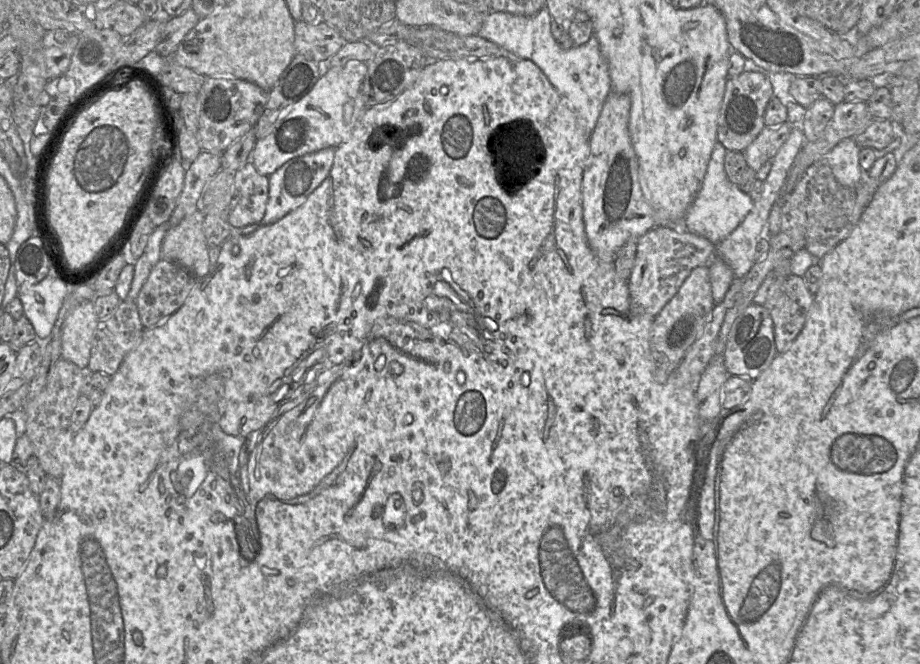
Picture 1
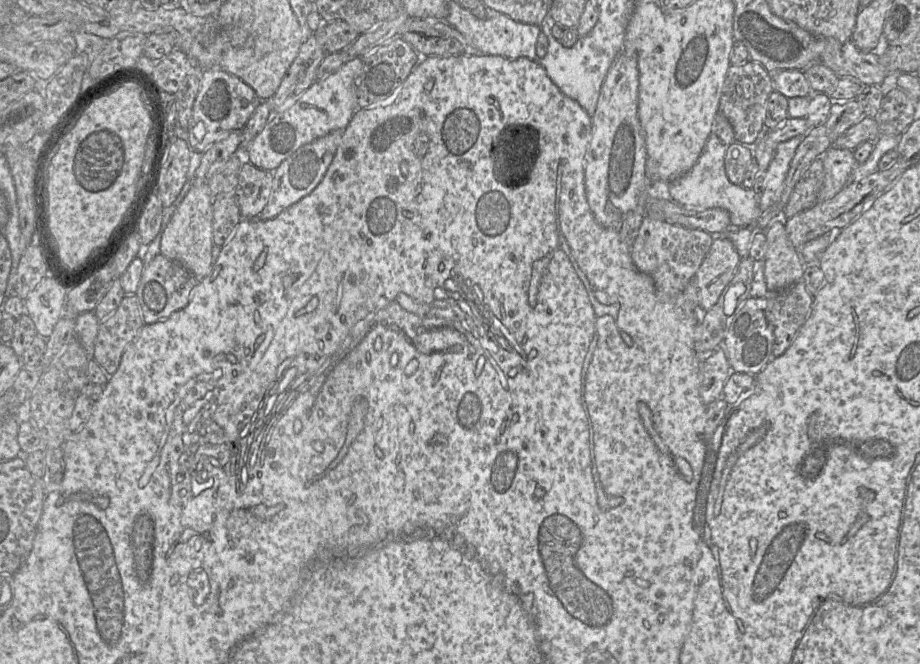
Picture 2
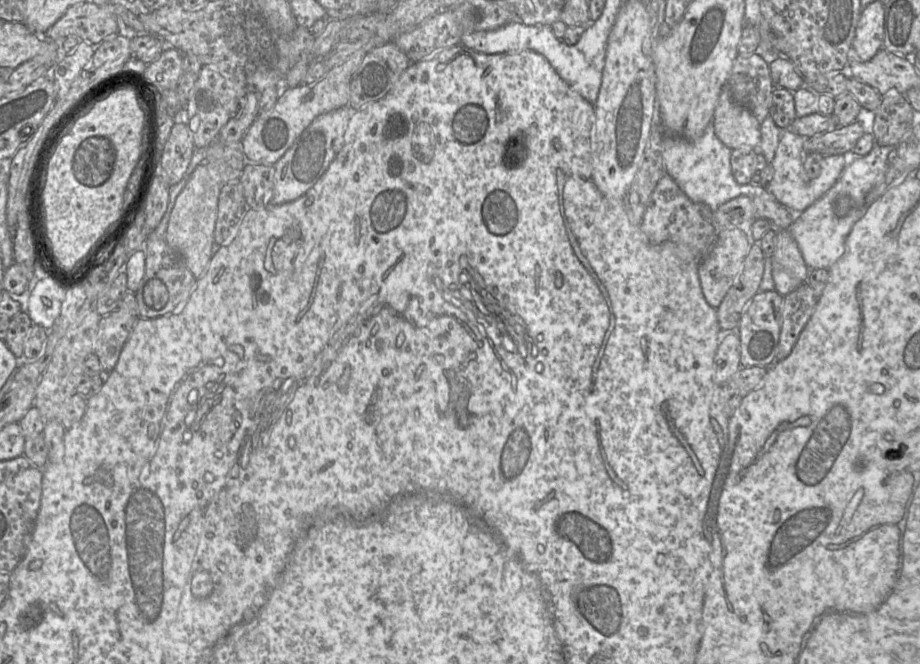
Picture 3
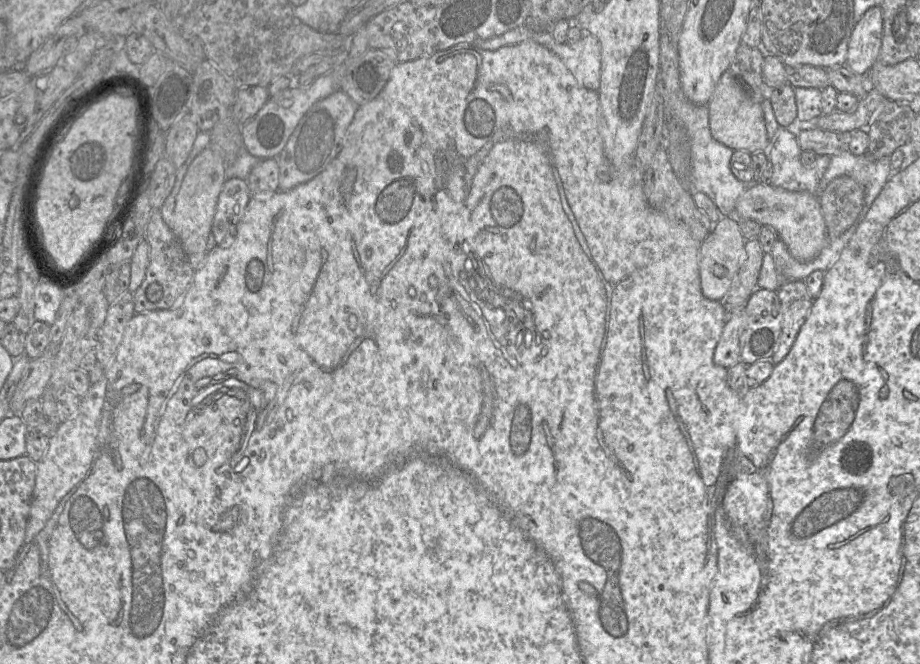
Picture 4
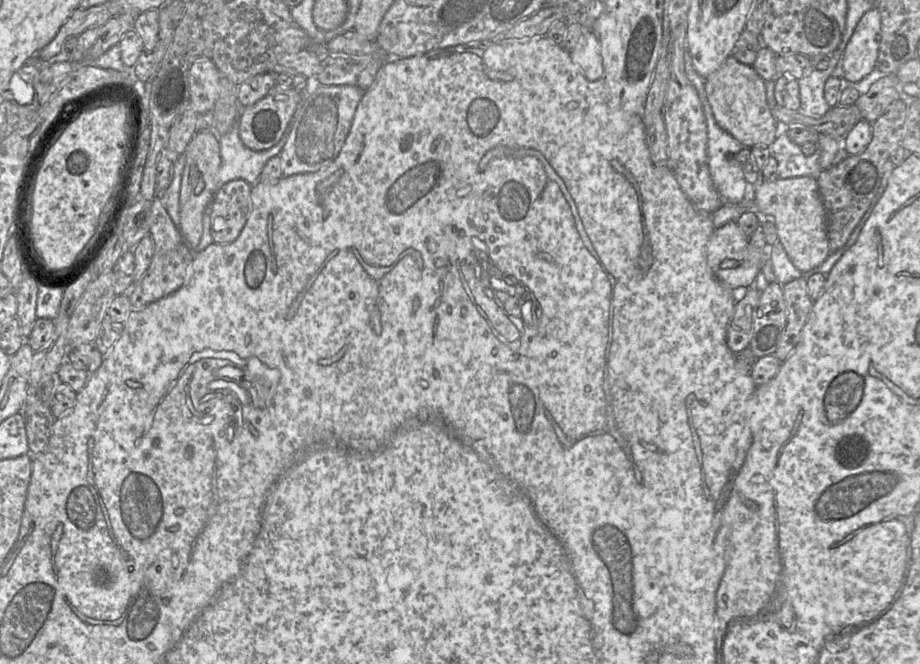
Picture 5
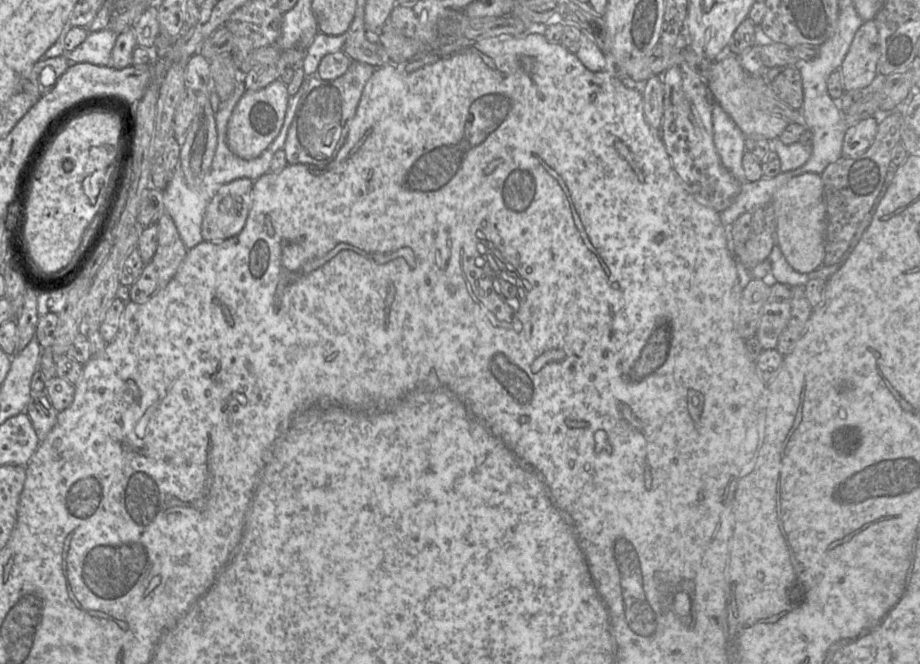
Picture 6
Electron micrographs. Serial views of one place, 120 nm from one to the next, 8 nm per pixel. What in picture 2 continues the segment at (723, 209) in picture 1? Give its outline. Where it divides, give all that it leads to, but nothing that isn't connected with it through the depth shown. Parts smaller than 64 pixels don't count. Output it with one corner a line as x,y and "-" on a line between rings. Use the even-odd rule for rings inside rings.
712,132
705,148
695,165
686,174
665,184
670,198
687,209
704,211
711,208
722,208
729,213
730,227
742,228
756,225
762,211
760,196
752,188
731,183
726,175
725,154
727,147
719,137

